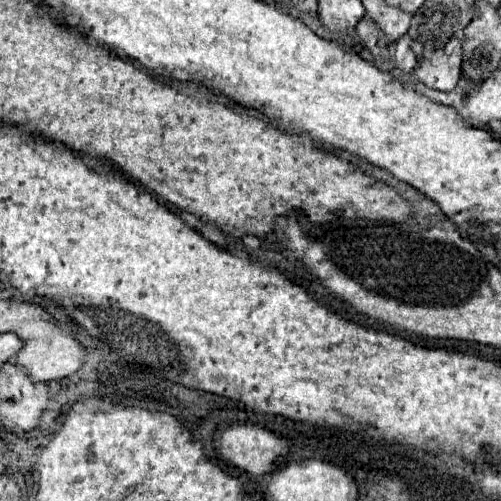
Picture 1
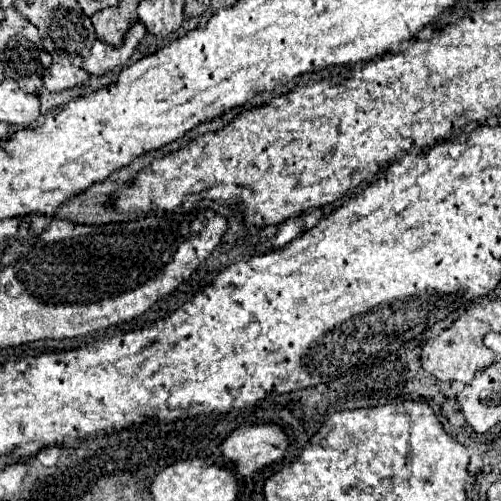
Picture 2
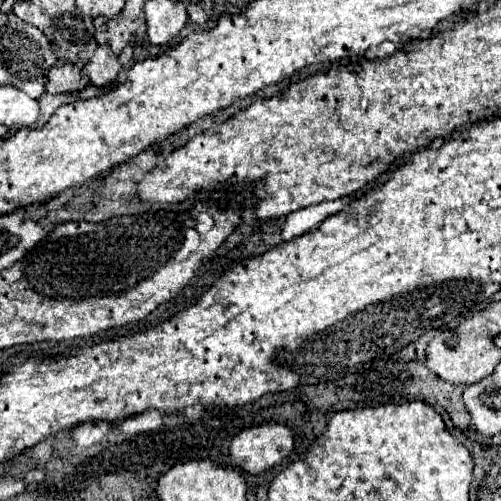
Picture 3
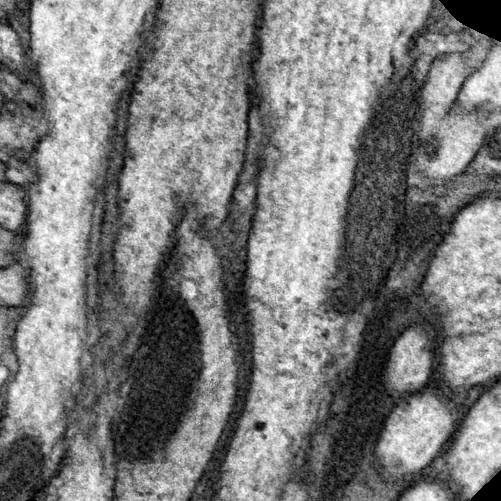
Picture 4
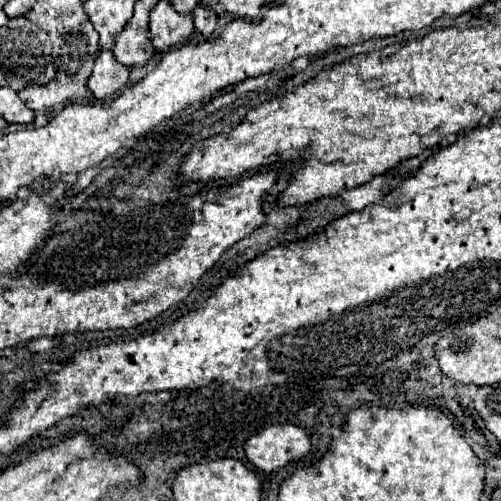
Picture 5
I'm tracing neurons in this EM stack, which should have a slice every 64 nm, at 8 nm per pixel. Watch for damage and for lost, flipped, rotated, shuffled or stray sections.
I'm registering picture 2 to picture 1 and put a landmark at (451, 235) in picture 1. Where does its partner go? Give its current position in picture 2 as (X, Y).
(49, 235)

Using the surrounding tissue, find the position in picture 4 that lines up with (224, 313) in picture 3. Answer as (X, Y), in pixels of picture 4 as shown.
(275, 322)

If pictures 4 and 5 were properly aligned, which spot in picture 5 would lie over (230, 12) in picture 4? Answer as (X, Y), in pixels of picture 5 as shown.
(455, 101)

